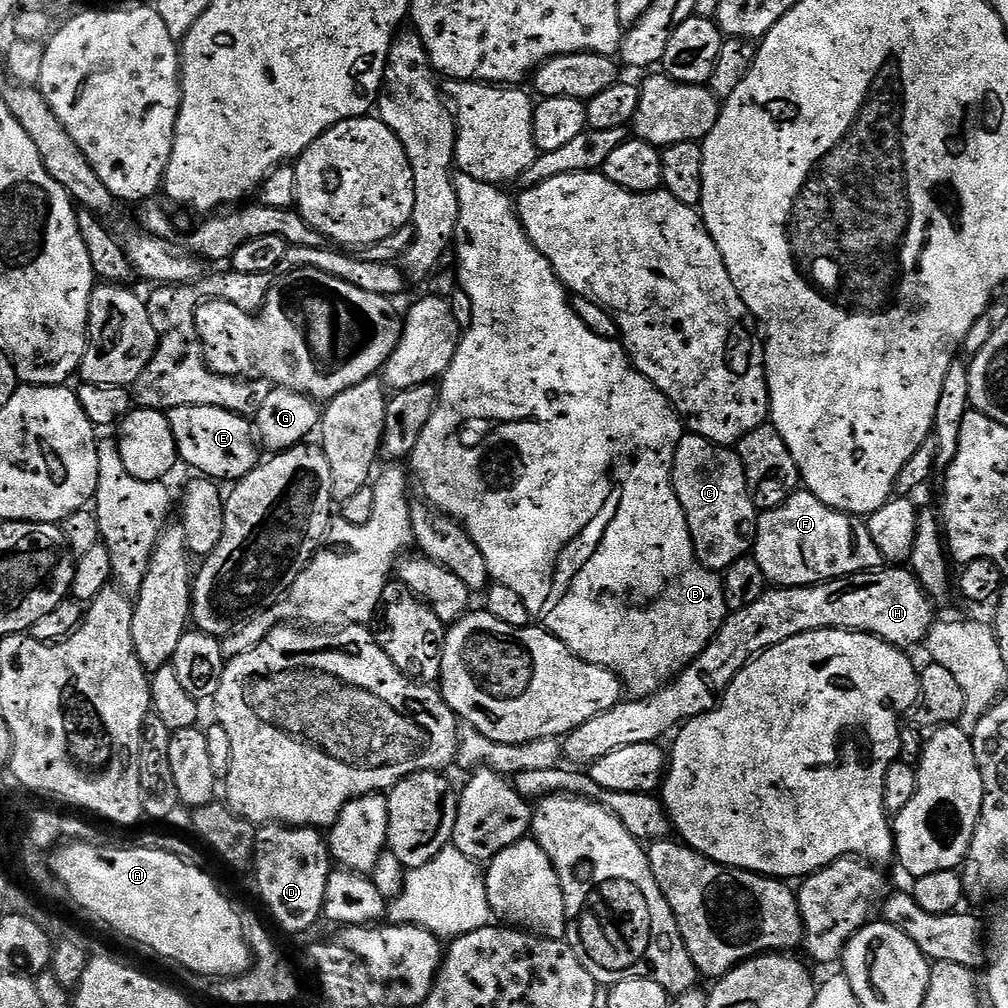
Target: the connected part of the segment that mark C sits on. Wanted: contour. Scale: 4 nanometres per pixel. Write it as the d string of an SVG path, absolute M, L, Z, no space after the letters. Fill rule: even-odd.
M685 434L678 442L678 450L674 454L672 485L678 494L678 502L682 502L682 510L690 526L692 545L703 568L717 574L723 573L725 568L738 562L738 558L747 556L753 551L756 543L758 509L752 501L740 455L735 450L723 444L710 442L701 436Z

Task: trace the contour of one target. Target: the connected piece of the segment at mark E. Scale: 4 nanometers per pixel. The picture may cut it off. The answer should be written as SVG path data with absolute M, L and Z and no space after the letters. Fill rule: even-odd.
M178 406L171 408L166 415L174 430L177 457L183 463L185 460L190 467L197 468L200 471L197 473L207 479L235 482L250 474L261 463L261 449L254 435L253 421L249 417L222 410L218 406Z

